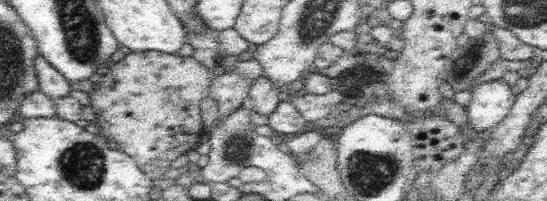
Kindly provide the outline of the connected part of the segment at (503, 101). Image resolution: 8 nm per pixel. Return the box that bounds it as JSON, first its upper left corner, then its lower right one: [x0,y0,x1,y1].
[465,78,517,133]

